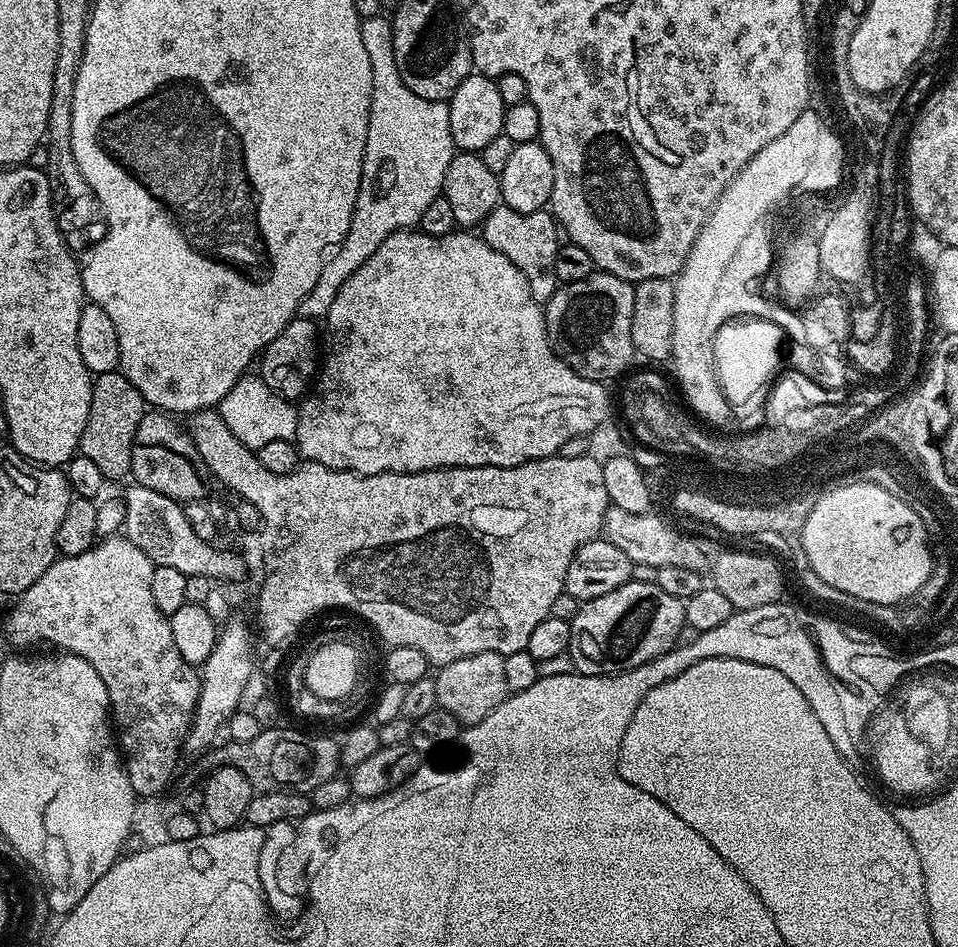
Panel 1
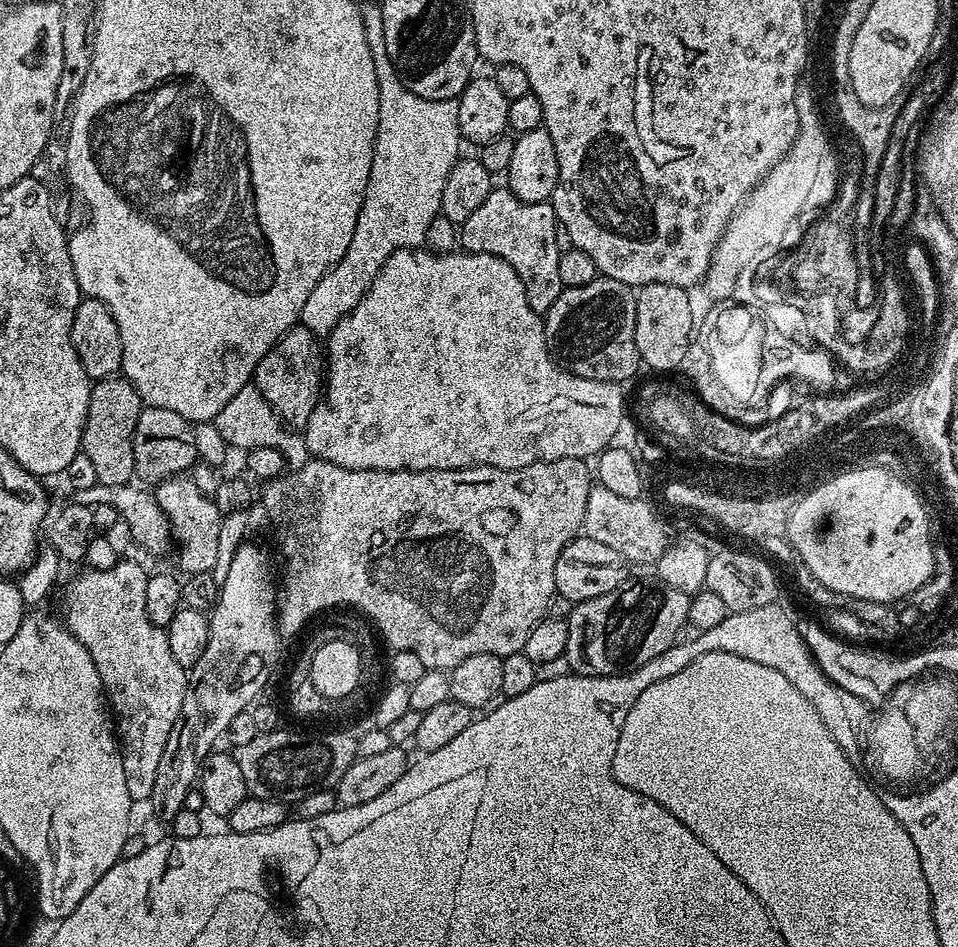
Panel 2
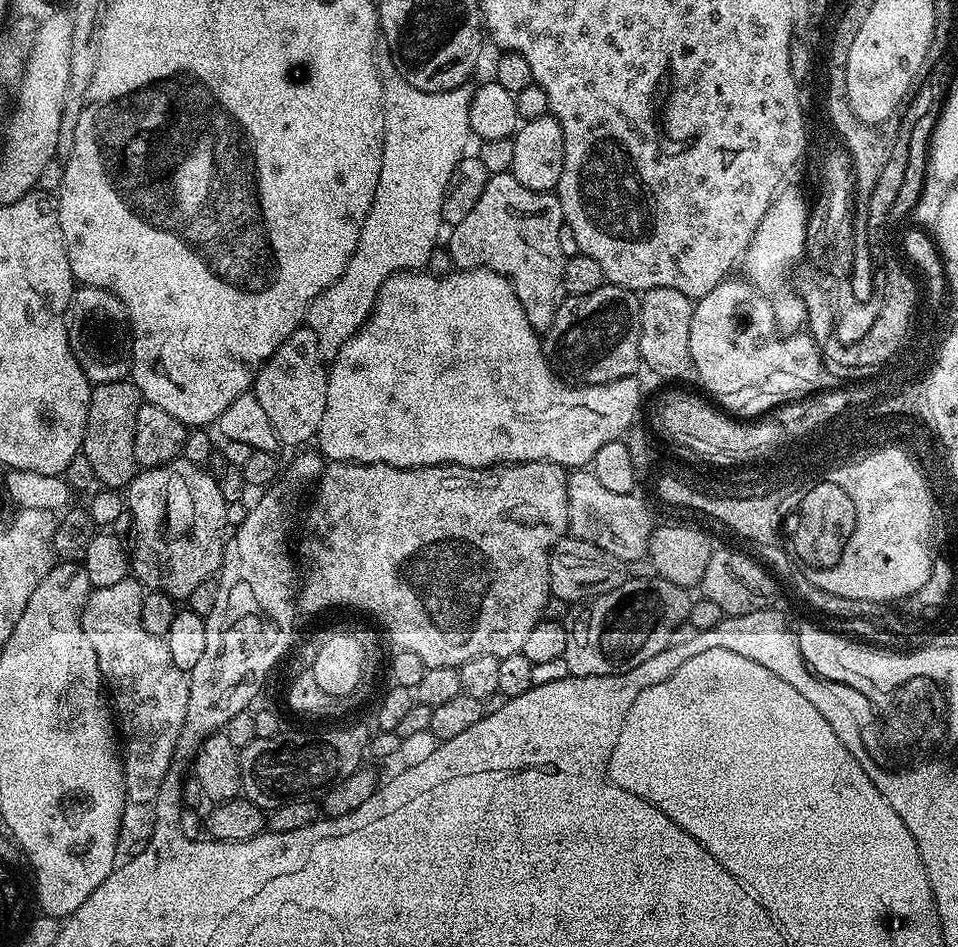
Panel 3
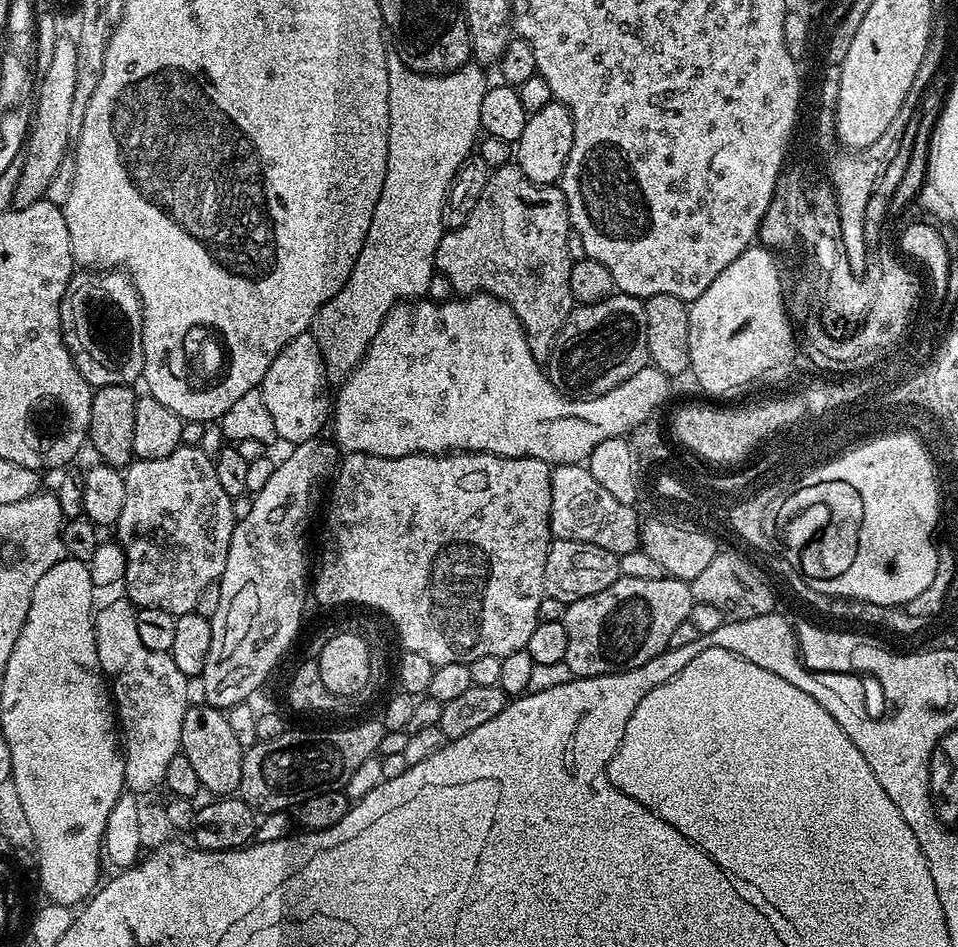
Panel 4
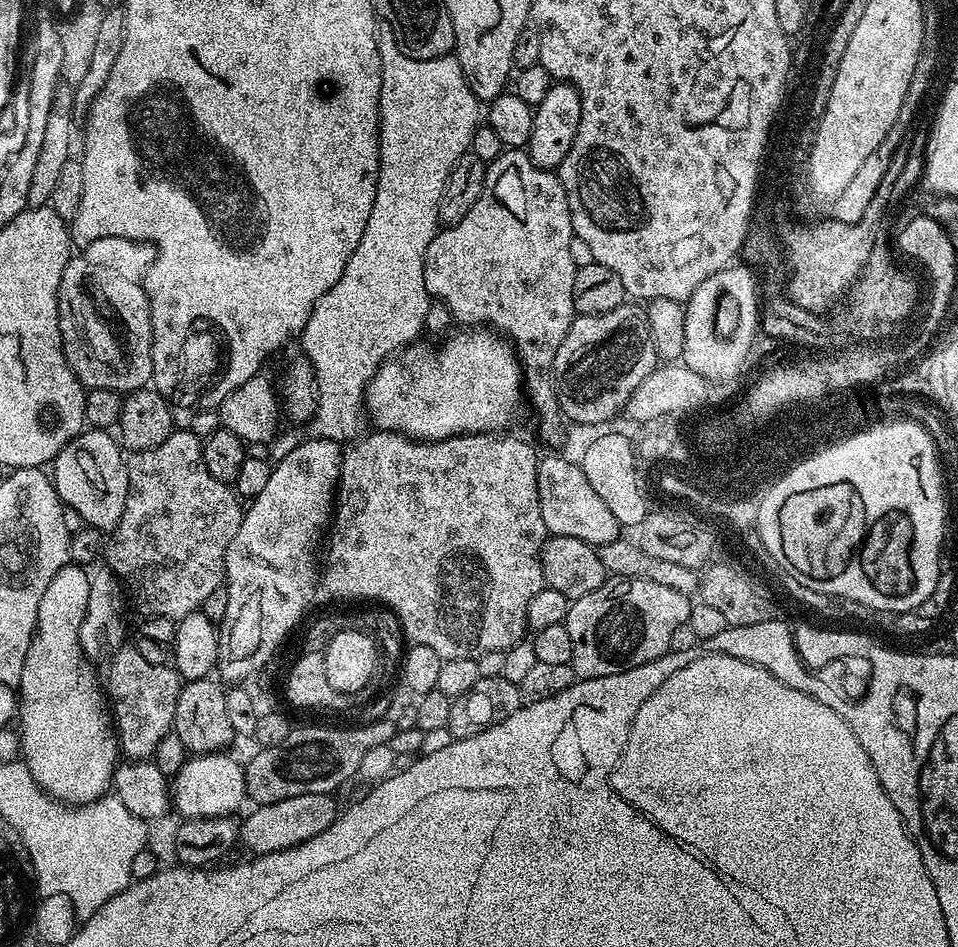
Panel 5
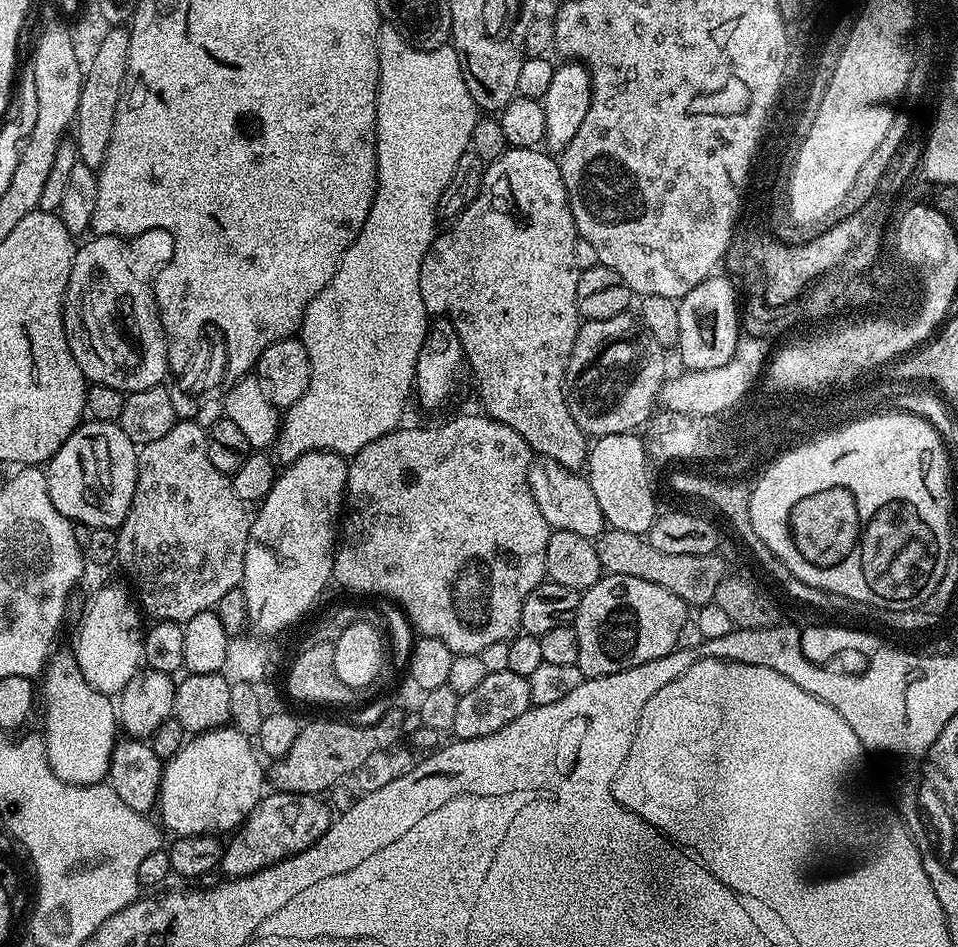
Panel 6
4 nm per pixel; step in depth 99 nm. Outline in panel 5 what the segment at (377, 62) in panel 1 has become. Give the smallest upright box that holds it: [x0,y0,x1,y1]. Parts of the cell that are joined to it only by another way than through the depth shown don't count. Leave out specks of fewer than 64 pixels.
[299,23,482,442]

